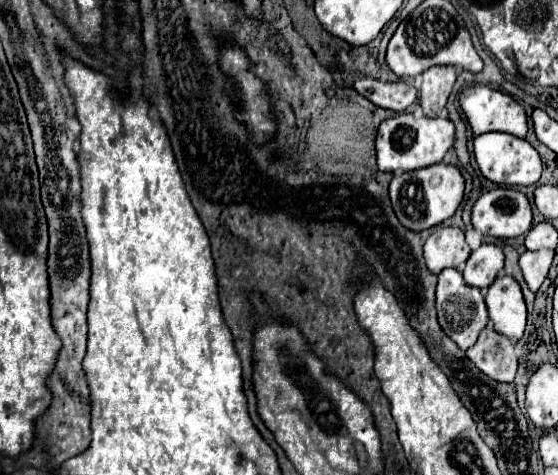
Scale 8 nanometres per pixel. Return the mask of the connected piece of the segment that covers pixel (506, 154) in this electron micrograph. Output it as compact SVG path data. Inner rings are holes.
M487 132L479 134L473 144L473 152L483 176L491 182L505 184L505 186L529 186L537 184L541 178L541 156L539 152L523 138L505 132Z

